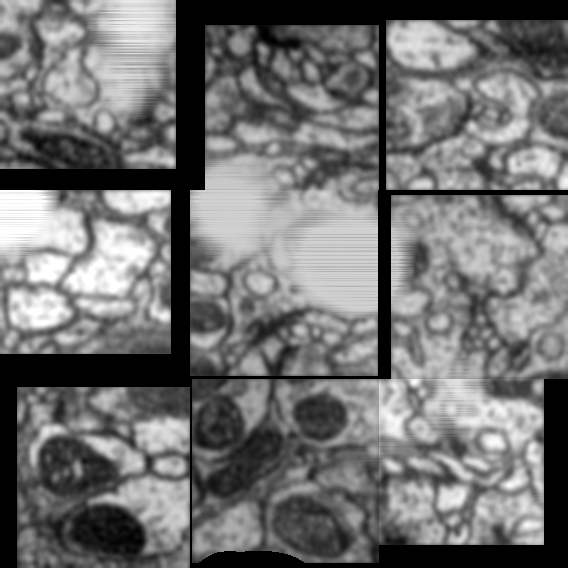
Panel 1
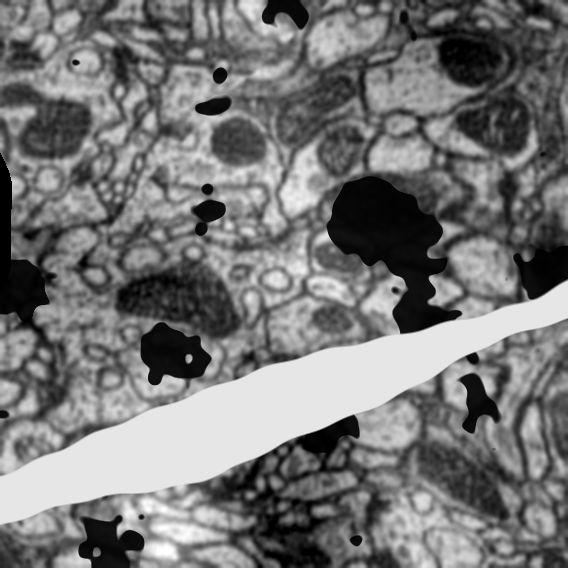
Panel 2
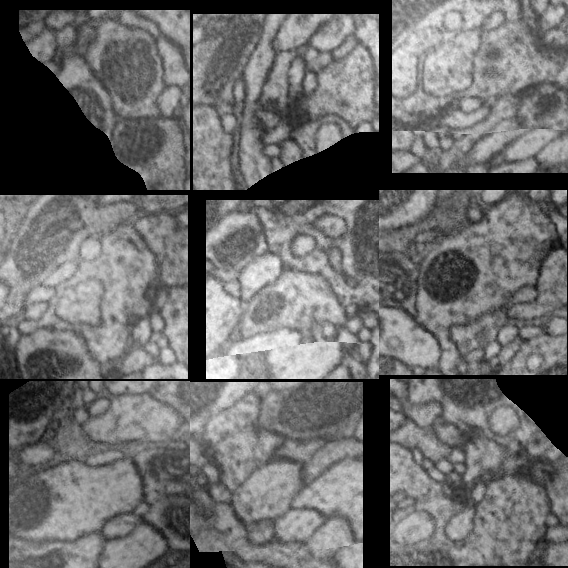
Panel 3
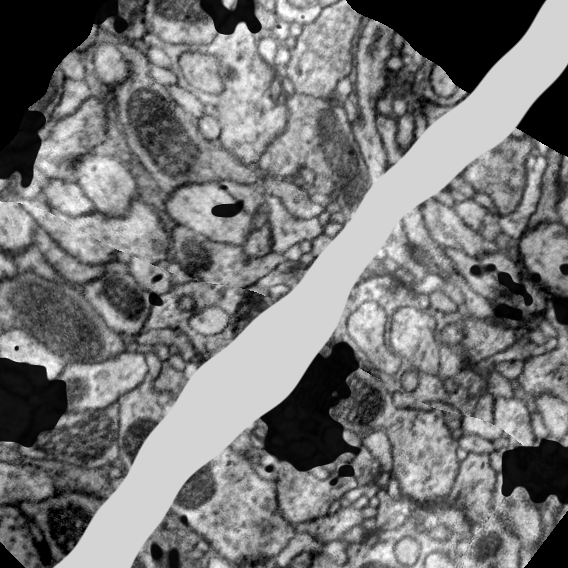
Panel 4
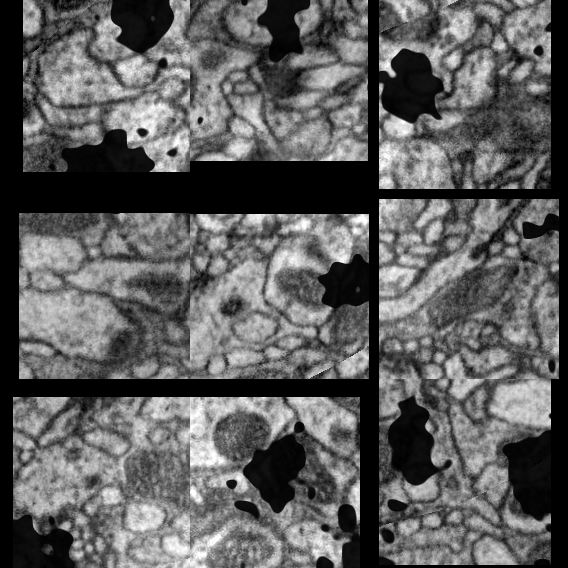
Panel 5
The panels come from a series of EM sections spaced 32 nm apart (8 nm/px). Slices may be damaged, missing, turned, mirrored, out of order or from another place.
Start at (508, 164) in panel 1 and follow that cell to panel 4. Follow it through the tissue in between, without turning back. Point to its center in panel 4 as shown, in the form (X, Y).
(554, 414)

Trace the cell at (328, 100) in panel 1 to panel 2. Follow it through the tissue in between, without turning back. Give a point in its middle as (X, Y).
(235, 562)

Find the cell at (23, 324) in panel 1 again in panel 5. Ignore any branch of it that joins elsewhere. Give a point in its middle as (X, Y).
(125, 123)

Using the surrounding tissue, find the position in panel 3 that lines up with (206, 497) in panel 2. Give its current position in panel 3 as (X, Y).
(446, 122)

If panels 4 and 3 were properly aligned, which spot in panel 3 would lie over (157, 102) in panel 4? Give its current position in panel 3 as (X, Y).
(40, 263)

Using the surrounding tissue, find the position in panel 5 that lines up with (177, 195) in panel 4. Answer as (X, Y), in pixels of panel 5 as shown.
(42, 17)

